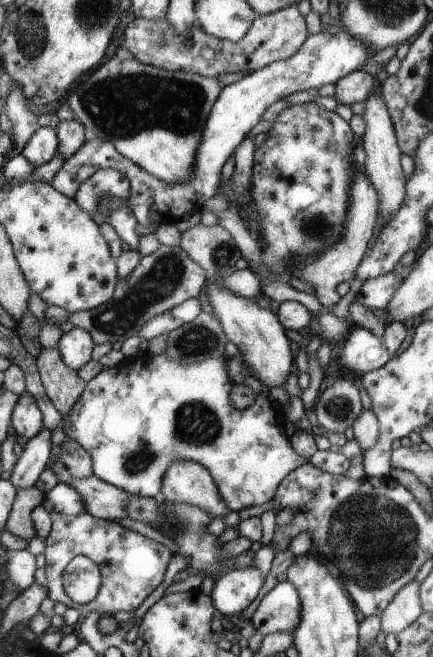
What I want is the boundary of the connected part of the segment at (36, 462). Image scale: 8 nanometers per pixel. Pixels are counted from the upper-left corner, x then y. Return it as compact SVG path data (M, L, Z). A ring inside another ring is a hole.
M43 427L35 437L29 440L24 448L11 477L11 480L19 489L34 489L40 473L47 469L46 463L50 458L51 436L51 430Z

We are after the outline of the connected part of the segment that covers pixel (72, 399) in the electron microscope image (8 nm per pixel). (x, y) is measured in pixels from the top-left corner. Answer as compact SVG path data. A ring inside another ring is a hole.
M57 346L42 348L36 364L48 398L56 410L66 414L80 398L87 382L62 360Z

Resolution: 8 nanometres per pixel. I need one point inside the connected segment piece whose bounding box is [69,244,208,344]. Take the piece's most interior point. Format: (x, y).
(167, 277)

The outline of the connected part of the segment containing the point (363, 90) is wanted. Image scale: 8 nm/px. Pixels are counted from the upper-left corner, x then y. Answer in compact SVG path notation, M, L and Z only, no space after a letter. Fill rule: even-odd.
M356 69L338 79L335 84L335 98L338 104L349 104L364 101L374 92L374 78L370 73Z

